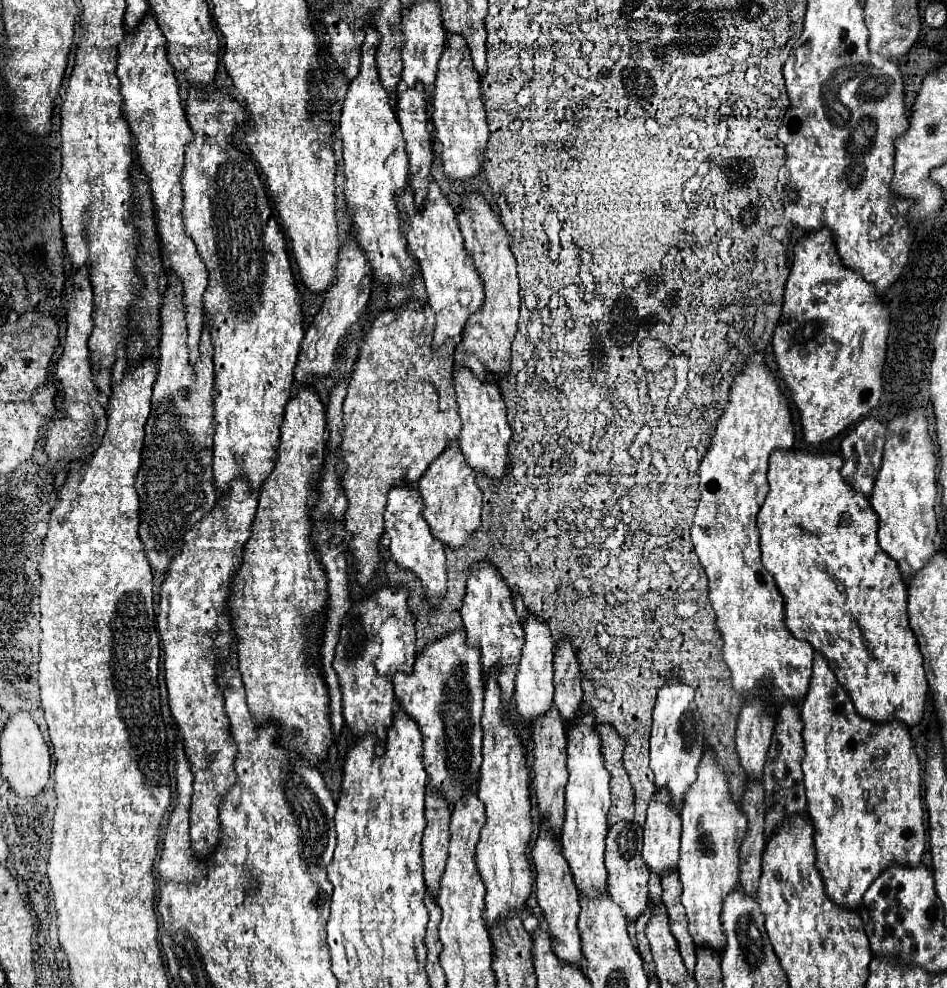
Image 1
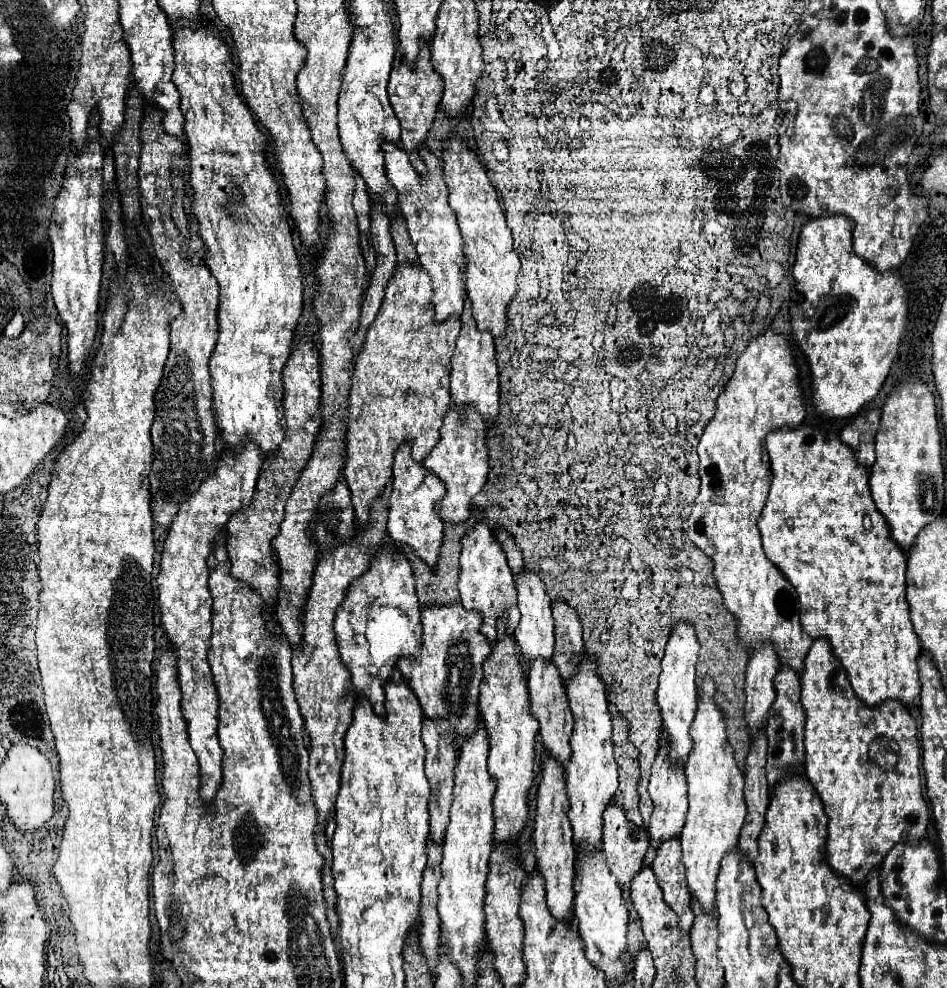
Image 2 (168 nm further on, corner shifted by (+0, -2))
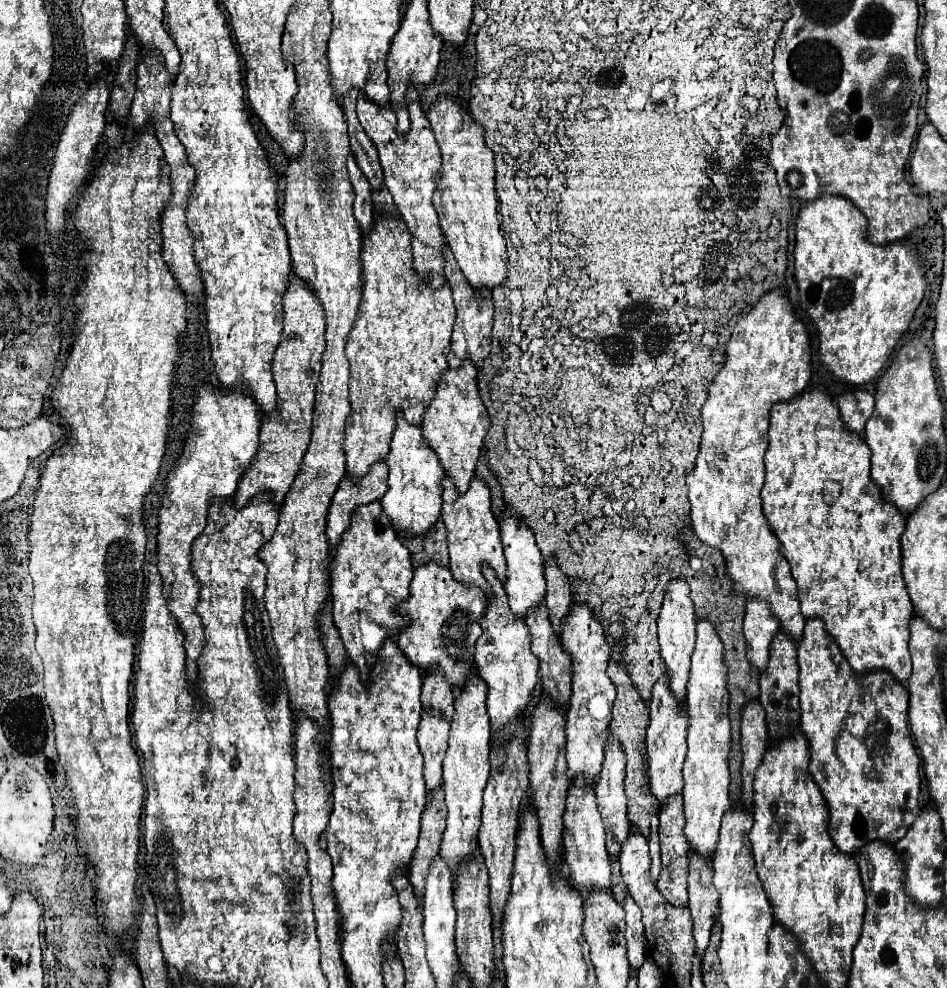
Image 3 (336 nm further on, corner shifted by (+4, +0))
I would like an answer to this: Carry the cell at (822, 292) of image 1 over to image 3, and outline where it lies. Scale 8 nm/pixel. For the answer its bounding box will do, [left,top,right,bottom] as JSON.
[794,195,926,387]

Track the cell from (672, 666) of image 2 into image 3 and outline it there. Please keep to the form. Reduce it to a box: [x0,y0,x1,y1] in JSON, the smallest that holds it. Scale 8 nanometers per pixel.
[658,579,696,703]

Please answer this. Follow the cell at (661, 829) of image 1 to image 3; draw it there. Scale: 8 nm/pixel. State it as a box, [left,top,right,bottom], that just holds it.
[646,677,688,803]

